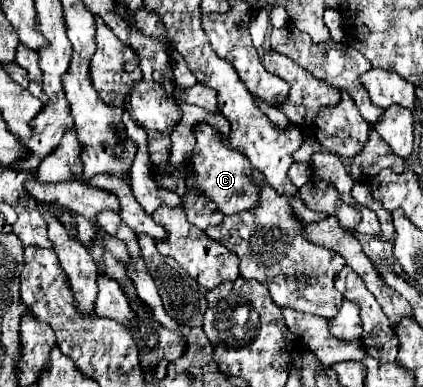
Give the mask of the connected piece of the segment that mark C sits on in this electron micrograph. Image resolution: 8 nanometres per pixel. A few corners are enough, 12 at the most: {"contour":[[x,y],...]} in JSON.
{"contour":[[194,127],[198,187],[224,215],[252,209],[262,179],[222,133]]}

